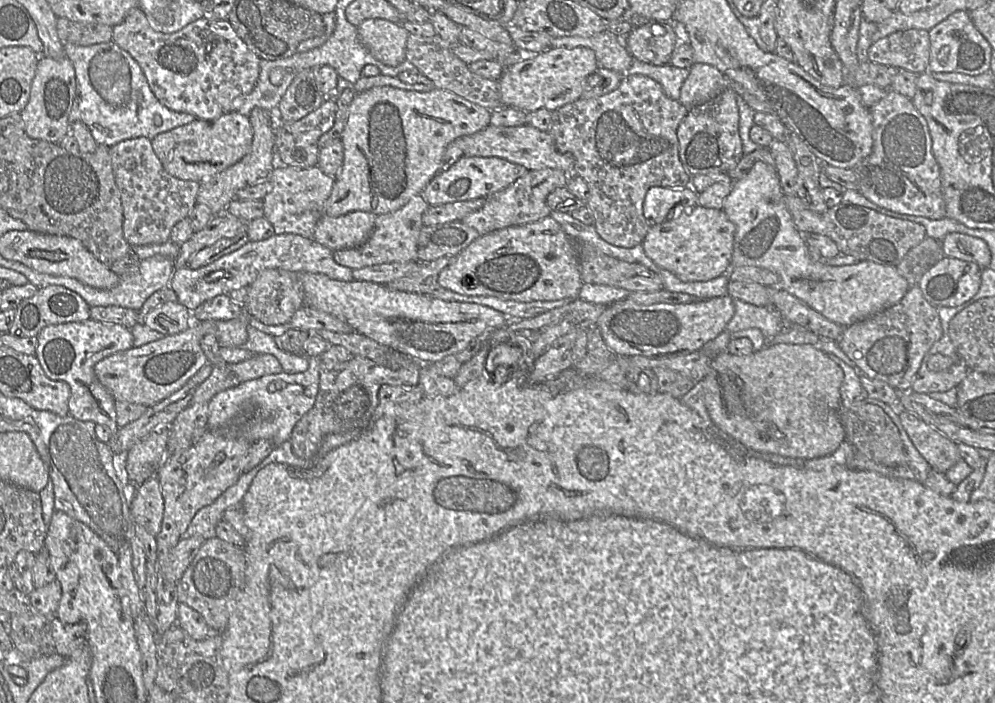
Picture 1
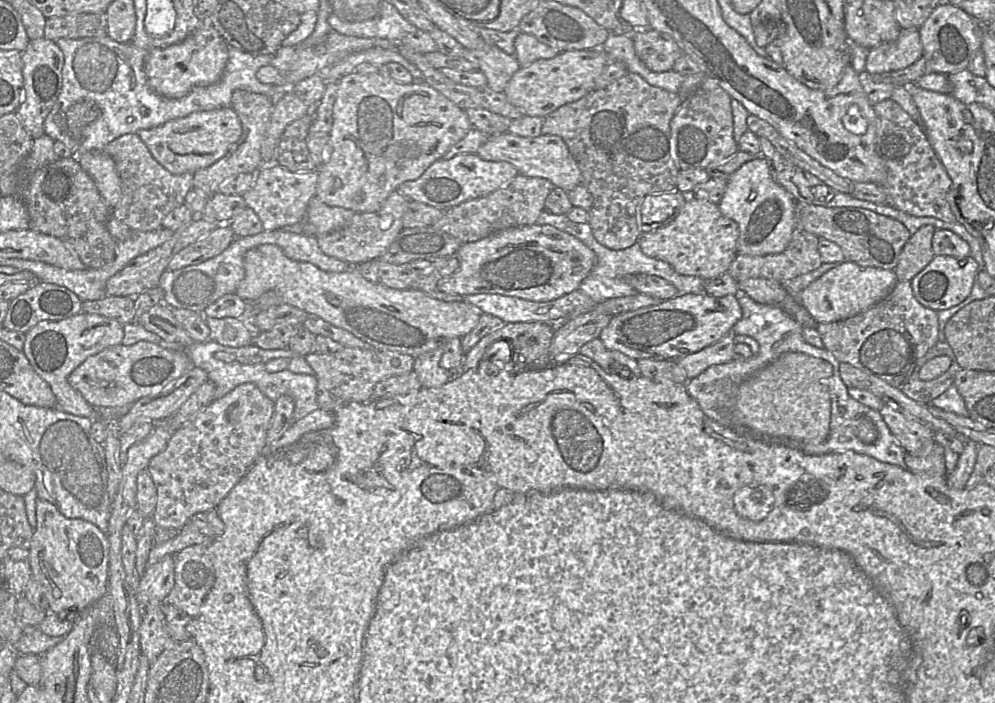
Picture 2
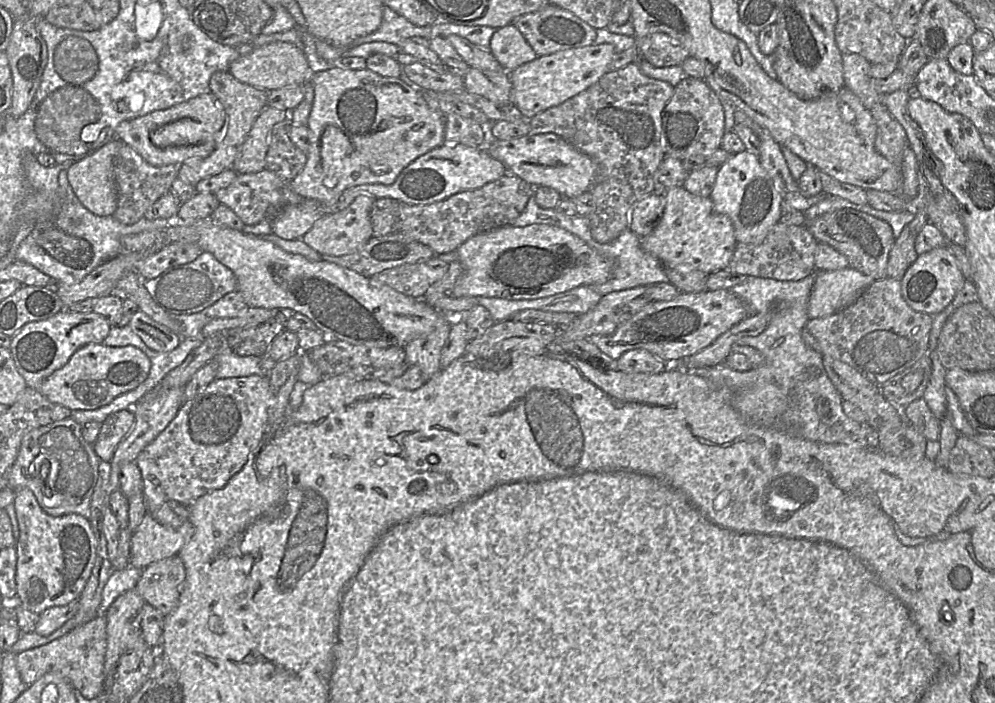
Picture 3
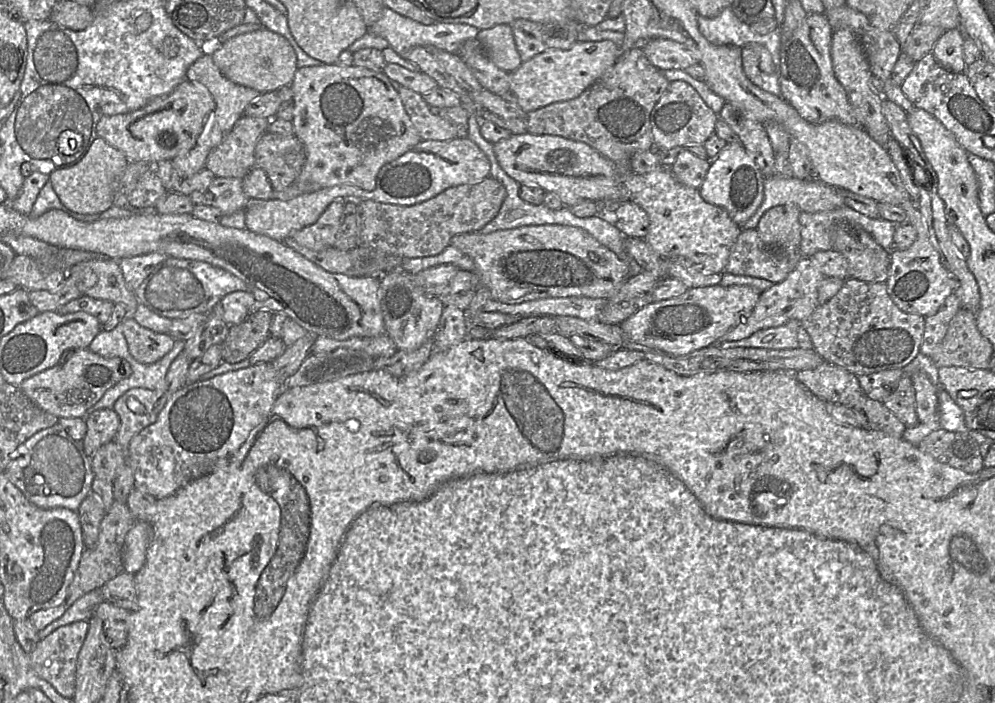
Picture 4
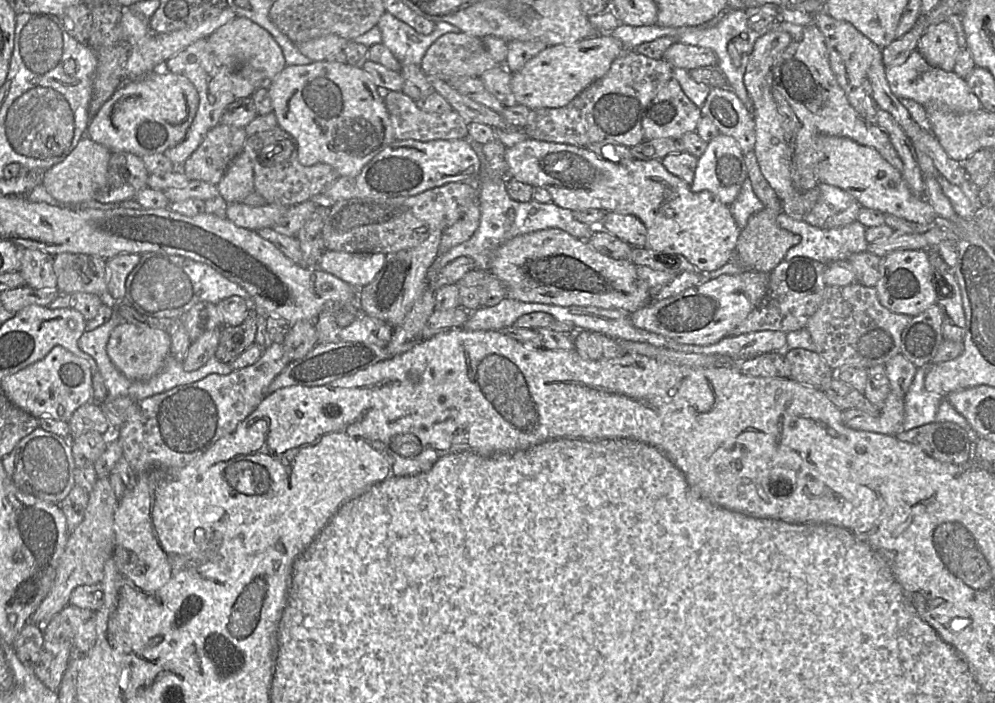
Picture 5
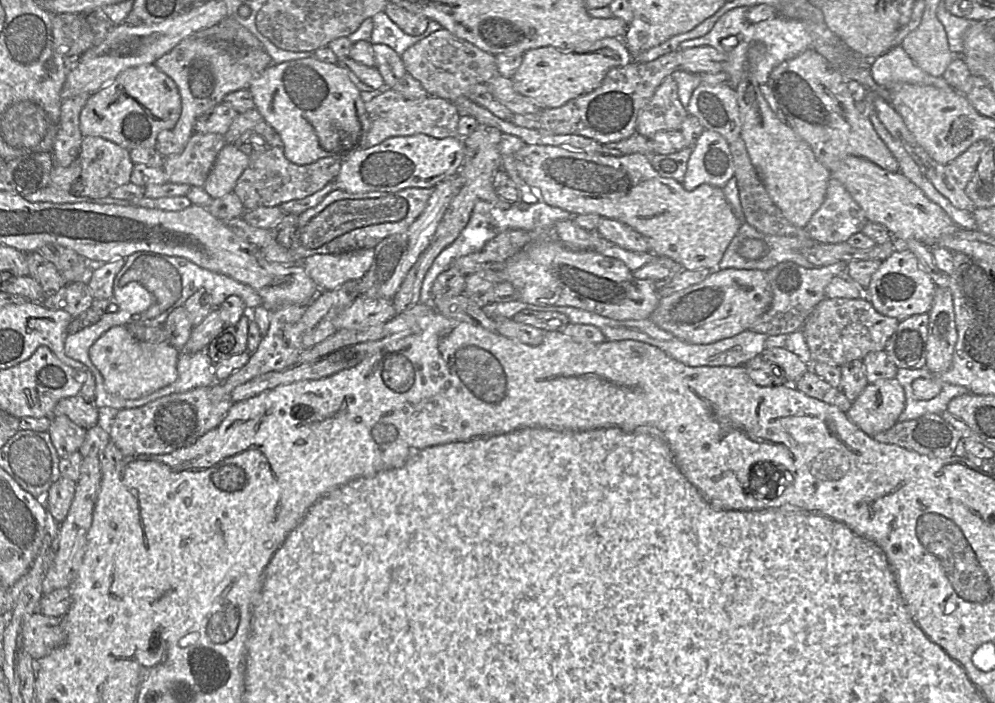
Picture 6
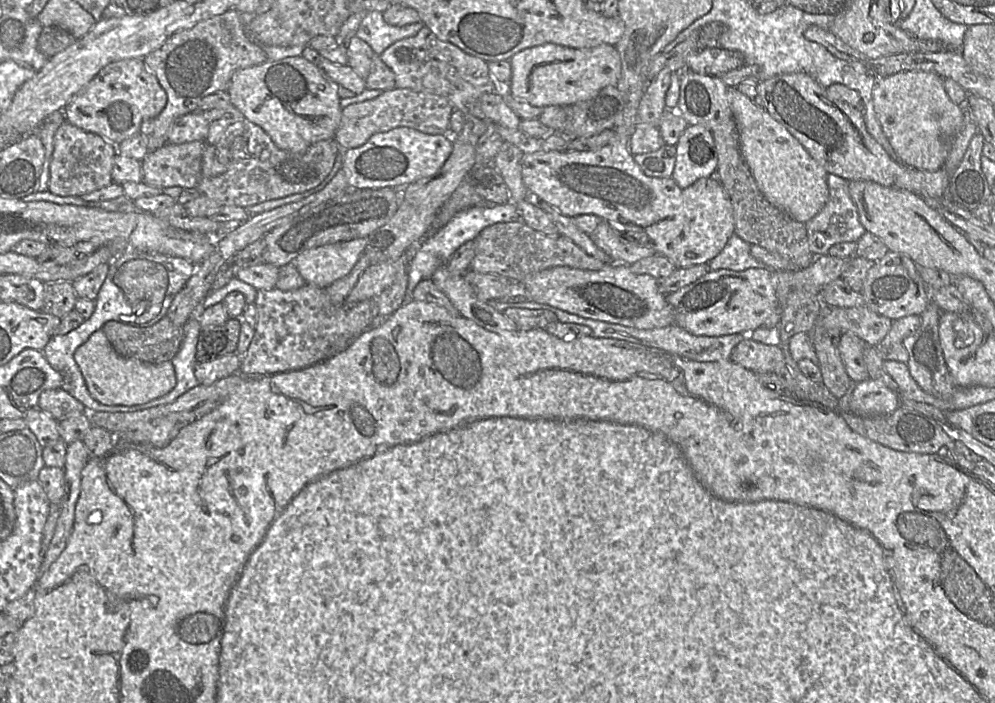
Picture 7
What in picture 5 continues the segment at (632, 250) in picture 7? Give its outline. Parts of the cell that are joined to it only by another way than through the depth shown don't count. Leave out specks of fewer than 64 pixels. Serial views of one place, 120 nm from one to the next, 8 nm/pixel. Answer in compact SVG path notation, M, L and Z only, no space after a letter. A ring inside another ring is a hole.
M608 212L599 227L632 247L644 247L647 241L647 229L634 215Z

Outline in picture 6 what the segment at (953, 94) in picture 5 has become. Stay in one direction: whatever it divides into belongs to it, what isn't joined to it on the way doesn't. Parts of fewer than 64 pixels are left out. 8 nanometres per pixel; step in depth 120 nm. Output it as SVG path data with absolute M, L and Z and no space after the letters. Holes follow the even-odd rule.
M900 46L871 60L869 72L880 88L887 89L896 84L907 83L952 89L942 76L932 76L919 68Z

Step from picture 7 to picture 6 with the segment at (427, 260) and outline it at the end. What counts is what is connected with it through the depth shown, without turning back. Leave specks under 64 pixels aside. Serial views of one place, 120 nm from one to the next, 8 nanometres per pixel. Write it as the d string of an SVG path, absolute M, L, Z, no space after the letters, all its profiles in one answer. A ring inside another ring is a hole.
M478 201L473 208L470 219L466 227L461 231L457 239L446 247L434 260L430 269L427 271L420 292L420 303L429 303L433 297L432 287L438 276L443 273L458 258L479 252L488 241L497 234L509 229L523 229L527 231L551 231L554 225L561 220L572 219L569 212L559 207L550 206L545 202L539 201L534 204L510 203L509 209L501 210L487 201Z

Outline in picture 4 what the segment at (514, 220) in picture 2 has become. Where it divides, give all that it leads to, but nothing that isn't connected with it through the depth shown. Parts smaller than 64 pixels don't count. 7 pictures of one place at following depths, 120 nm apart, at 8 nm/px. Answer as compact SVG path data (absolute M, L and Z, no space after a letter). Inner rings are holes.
M486 178L476 184L448 188L433 198L414 205L397 205L372 200L358 201L361 217L359 246L375 248L403 259L434 256L451 244L454 236L480 231L499 213L507 192L503 184Z

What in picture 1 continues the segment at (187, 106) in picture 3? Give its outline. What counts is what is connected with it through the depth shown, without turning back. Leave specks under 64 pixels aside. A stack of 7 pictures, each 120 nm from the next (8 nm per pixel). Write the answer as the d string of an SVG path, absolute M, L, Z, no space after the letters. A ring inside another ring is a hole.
M230 112L213 120L194 121L162 132L151 139L152 148L172 176L203 183L240 161L251 149L253 129L249 117Z

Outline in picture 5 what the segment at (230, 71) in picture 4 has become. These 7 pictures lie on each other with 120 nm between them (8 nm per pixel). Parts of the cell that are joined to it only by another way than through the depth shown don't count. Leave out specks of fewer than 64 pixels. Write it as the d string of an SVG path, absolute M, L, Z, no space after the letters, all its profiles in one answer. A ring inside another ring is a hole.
M233 17L210 34L207 40L214 60L231 69L252 66L263 72L268 82L287 66L282 49L271 33L245 17Z

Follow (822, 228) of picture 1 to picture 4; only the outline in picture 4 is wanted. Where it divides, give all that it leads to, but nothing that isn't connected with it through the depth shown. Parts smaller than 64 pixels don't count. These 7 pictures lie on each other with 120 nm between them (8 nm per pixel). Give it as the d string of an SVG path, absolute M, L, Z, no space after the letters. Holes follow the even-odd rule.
M841 222L830 228L832 247L840 252L849 264L849 277L856 280L881 283L886 282L890 266L890 251L880 246L873 237L861 227Z

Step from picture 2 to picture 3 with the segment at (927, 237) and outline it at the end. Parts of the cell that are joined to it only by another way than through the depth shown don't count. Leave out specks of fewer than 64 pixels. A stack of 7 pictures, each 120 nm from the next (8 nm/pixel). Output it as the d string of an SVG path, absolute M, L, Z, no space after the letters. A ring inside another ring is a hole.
M918 209L915 218L901 231L889 254L887 278L901 280L907 269L916 261L915 250L917 235L927 224L931 223L925 209Z

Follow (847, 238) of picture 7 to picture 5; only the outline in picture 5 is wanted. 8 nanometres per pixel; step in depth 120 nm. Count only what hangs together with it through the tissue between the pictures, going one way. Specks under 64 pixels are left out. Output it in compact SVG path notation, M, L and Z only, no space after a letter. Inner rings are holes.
M819 183L819 197L804 220L820 229L834 229L857 220L861 208L848 192L826 183Z

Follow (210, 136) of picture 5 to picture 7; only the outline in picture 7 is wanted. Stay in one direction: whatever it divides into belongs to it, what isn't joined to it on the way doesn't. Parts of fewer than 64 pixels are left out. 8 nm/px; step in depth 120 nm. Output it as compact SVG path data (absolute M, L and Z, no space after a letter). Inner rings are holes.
M195 140L180 144L167 143L150 151L141 161L142 182L157 188L182 187L196 190L202 177L202 156L205 145L203 140Z

